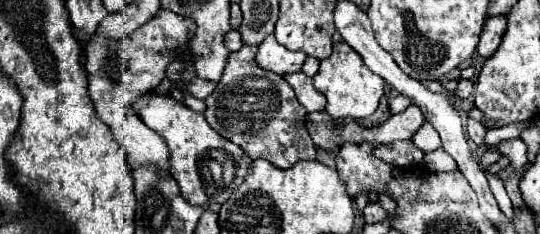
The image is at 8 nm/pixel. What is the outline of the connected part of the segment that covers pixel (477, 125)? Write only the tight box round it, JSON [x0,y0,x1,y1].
[467,118,485,146]

